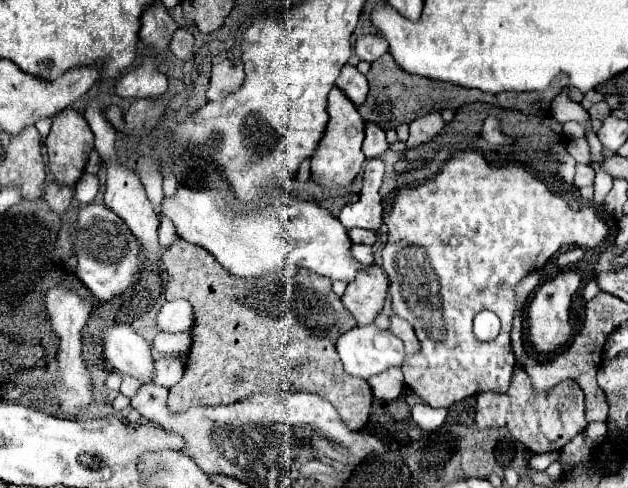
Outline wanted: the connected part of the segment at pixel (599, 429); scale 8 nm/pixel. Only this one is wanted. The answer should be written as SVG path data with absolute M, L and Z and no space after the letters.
M593 422L586 428L586 435L594 442L594 444L602 444L607 438L607 424L601 422Z

